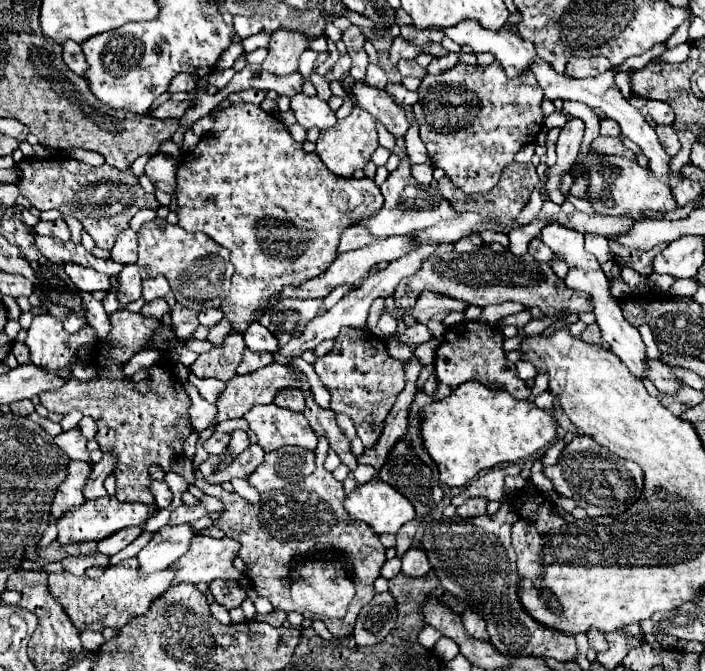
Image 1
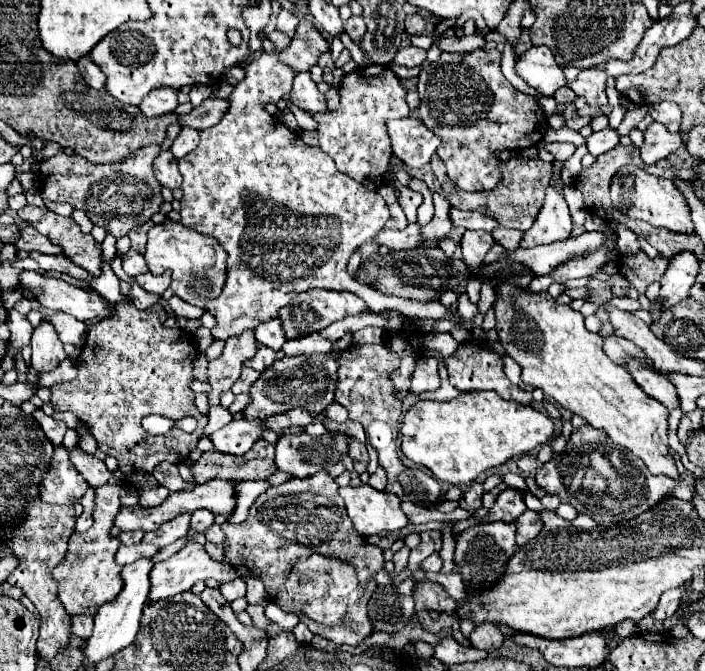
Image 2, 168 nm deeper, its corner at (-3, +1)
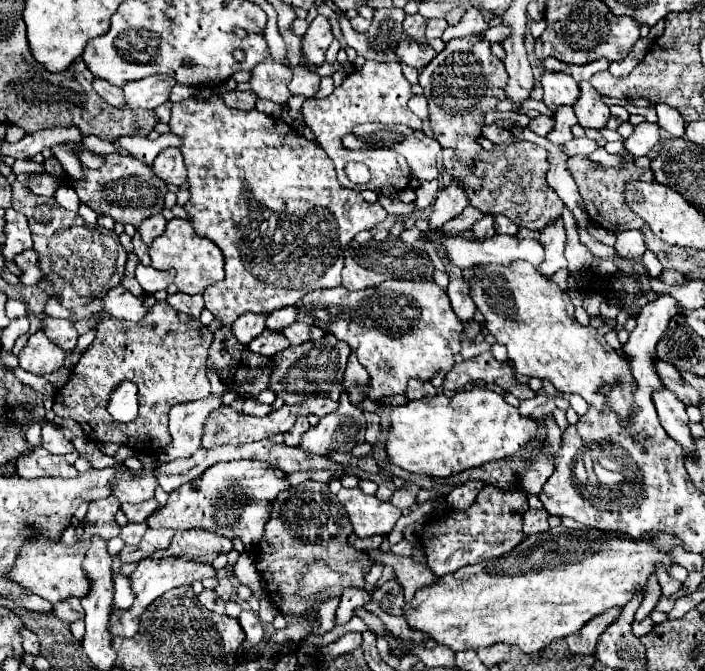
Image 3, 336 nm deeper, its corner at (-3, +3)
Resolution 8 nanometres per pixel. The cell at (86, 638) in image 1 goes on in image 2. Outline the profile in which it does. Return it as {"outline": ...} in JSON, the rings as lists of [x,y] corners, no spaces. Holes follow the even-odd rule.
{"outline":[[[76,615],[72,617],[72,633],[80,639],[90,639],[92,637],[92,629],[94,629],[94,619],[90,615]]]}

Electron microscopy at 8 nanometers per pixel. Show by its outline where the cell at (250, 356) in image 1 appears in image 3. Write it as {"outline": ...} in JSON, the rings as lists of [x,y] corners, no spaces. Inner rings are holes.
{"outline":[[[264,329],[262,335],[258,335],[256,339],[252,339],[252,341],[248,343],[248,349],[252,349],[254,353],[260,353],[260,355],[272,357],[272,353],[278,353],[278,351],[286,349],[288,345],[290,345],[288,339],[286,339],[280,331]]]}

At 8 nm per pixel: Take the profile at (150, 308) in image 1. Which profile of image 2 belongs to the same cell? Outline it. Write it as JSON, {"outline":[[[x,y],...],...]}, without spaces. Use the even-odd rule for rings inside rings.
{"outline":[[[132,283],[132,303],[134,303],[138,309],[148,309],[148,307],[160,303],[160,297],[148,295],[144,289],[140,289],[136,283]]]}

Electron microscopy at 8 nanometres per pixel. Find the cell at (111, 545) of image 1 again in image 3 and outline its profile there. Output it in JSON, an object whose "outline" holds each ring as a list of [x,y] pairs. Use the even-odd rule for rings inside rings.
{"outline":[[[128,523],[122,527],[120,537],[124,539],[126,545],[138,545],[142,541],[142,535],[146,533],[148,525],[146,523]]]}

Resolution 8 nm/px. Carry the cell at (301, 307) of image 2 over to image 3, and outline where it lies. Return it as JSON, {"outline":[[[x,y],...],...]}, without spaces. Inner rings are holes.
{"outline":[[[390,279],[374,287],[366,287],[360,291],[348,291],[344,287],[332,289],[316,289],[308,293],[298,305],[298,321],[304,323],[318,323],[326,333],[336,335],[338,339],[346,341],[354,353],[358,353],[358,361],[370,373],[372,387],[368,391],[368,399],[390,397],[396,393],[406,391],[406,383],[412,377],[420,377],[424,381],[432,379],[434,373],[444,371],[448,373],[454,367],[454,355],[460,353],[460,331],[462,323],[454,315],[450,307],[450,299],[446,289],[432,283],[432,281],[400,281]]]}

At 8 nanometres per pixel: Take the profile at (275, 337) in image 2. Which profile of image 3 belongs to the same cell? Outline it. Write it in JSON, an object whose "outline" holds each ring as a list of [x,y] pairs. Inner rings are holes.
{"outline":[[[296,307],[276,309],[268,315],[268,329],[284,329],[296,321],[296,315],[298,315]]]}

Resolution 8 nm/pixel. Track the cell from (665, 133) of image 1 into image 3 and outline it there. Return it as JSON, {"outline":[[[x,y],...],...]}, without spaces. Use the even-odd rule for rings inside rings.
{"outline":[[[640,123],[634,127],[634,133],[624,139],[624,151],[634,155],[634,157],[642,157],[642,155],[648,155],[648,151],[660,141],[660,127],[656,123]]]}

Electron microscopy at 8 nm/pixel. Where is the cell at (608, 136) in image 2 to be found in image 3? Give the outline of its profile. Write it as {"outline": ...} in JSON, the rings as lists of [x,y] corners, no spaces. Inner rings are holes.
{"outline":[[[582,137],[582,139],[572,139],[568,143],[562,145],[562,151],[566,157],[574,157],[574,155],[590,155],[592,151],[596,151],[598,143],[588,139],[588,137]]]}

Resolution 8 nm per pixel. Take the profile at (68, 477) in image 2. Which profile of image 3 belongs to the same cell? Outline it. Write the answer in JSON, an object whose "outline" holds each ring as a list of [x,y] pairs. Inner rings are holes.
{"outline":[[[44,447],[32,449],[28,455],[18,457],[16,461],[18,475],[24,479],[36,477],[76,477],[78,471],[68,465],[64,455],[52,455]]]}

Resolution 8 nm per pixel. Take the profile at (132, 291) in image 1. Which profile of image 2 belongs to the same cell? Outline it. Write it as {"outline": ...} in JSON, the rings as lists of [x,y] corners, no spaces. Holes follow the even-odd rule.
{"outline":[[[130,249],[130,251],[122,257],[122,265],[124,265],[124,271],[126,271],[130,277],[136,277],[136,275],[148,271],[148,265],[146,265],[144,257],[142,257],[138,251],[134,251],[134,249]]]}

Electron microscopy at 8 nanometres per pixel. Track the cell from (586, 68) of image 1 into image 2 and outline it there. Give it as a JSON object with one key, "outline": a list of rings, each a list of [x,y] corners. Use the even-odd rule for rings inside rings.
{"outline":[[[592,67],[588,71],[580,71],[576,81],[568,85],[576,95],[586,97],[588,105],[592,107],[600,107],[606,105],[606,71]]]}

